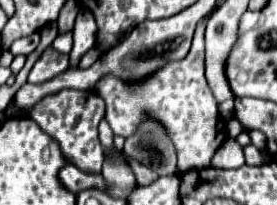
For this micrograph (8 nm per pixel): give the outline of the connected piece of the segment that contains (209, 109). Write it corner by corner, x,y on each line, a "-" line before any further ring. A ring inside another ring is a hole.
198,24
190,52
184,60
170,62
142,82
98,82
96,92
106,102
106,120
118,136
130,136
138,124
146,118
158,120
166,126
176,150
180,172
210,168
210,158
226,142
226,124
218,114
218,102
214,100
204,78
204,28

